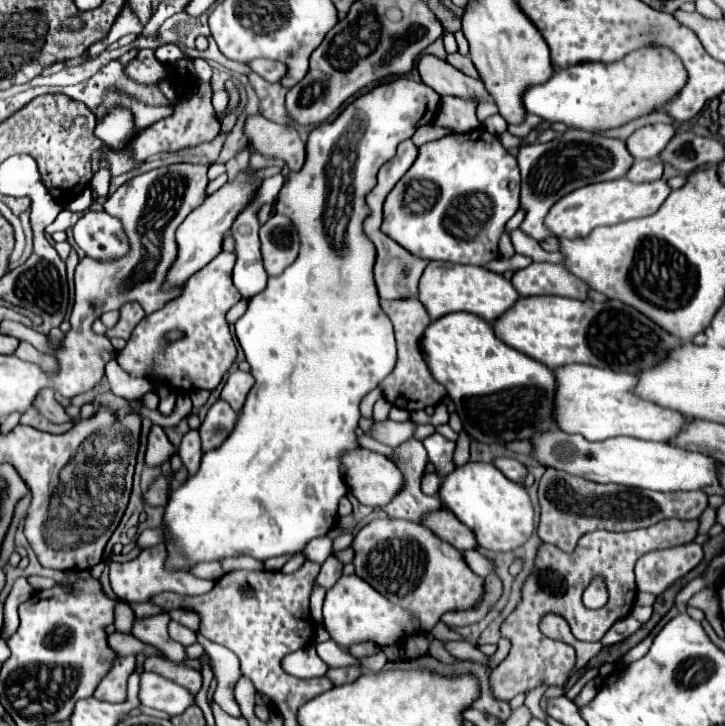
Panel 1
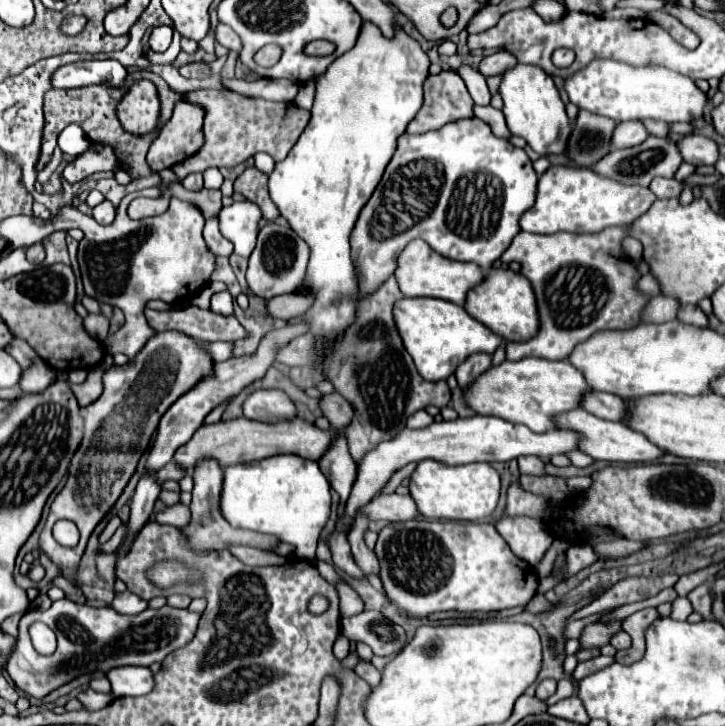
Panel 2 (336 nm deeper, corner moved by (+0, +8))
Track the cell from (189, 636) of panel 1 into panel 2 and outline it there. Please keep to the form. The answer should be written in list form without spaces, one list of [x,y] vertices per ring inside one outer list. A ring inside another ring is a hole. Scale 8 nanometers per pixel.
[[[60,599],[54,601],[46,611],[24,613],[20,619],[18,641],[6,661],[6,671],[20,691],[24,691],[28,697],[42,699],[80,675],[90,675],[96,671],[108,673],[110,669],[124,665],[150,667],[152,663],[162,661],[166,655],[194,639],[198,619],[198,613],[174,609],[170,605],[162,609],[146,609],[140,615],[120,615],[112,607],[90,607],[70,599]],[[34,621],[46,623],[56,633],[58,649],[54,655],[38,655],[32,647],[28,627]]]

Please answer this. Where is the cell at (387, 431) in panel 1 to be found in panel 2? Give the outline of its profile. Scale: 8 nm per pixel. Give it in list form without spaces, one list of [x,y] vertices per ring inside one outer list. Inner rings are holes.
[[[340,393],[324,395],[320,407],[322,407],[322,413],[330,421],[332,427],[346,429],[352,423],[352,407]]]

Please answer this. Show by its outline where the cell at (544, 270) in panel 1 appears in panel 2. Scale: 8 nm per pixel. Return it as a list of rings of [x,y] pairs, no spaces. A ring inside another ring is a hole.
[[[608,227],[594,235],[576,235],[576,233],[554,233],[554,235],[534,235],[518,233],[510,247],[504,251],[502,261],[518,261],[520,273],[530,279],[540,313],[540,331],[534,339],[526,343],[506,343],[506,359],[518,361],[524,357],[542,357],[542,359],[568,359],[572,349],[592,337],[596,331],[606,329],[630,329],[638,325],[640,311],[646,305],[646,297],[634,289],[638,273],[632,267],[630,259],[622,253],[622,239],[626,227]]]

